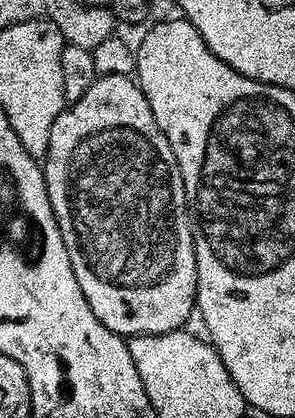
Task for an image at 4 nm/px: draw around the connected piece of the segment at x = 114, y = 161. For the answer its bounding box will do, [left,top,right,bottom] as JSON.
[41,75,196,337]

